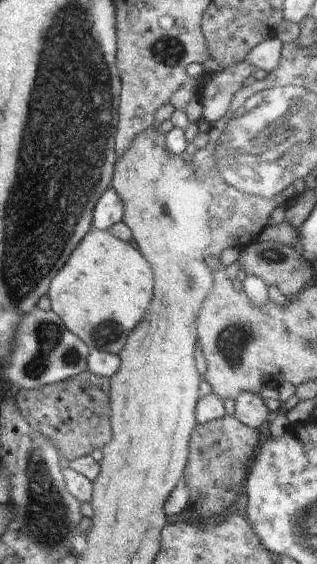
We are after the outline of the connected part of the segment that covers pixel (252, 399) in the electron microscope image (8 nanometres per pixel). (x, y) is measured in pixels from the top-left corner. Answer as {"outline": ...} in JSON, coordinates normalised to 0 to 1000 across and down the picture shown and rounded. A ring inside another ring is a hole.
{"outline":[[[792,693],[754,697],[741,711],[738,739],[782,757],[830,764],[858,739],[833,707]]]}

